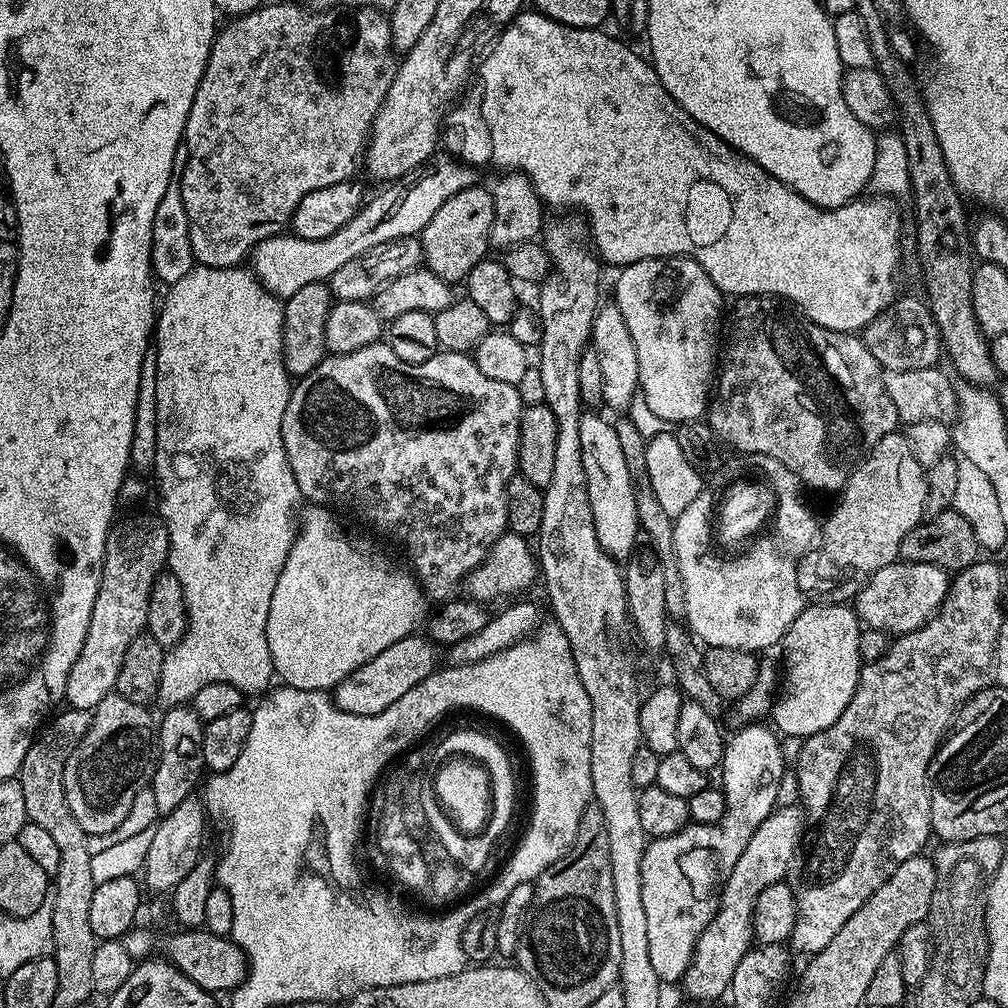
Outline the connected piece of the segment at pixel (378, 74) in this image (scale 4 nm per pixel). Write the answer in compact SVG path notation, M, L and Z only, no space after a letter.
M261 3L253 12L229 19L232 21L225 28L223 25L212 41L212 53L206 62L202 82L194 94L194 102L190 106L190 114L184 127L182 147L188 151L188 157L178 172L178 187L188 219L190 246L197 265L206 268L234 268L243 265L257 242L281 235L291 225L294 210L306 193L343 180L352 180L356 167L361 167L376 112L384 105L390 82L394 82L398 67L398 56L392 46L388 16L379 8L333 6L323 10L309 10L303 3L300 4Z

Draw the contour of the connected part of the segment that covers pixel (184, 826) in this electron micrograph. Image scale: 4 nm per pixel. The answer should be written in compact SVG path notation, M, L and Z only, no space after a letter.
M195 795L188 796L170 814L160 816L158 823L151 829L144 849L142 884L152 892L171 893L182 882L186 874L202 859L200 847L204 844L204 805Z

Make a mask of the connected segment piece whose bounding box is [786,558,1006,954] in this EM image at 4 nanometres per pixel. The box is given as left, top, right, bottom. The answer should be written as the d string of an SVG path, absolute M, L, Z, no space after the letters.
M985 558L976 559L972 565L957 571L951 577L948 585L948 597L942 602L940 611L932 619L927 620L922 627L913 632L905 632L897 635L889 643L886 654L874 662L864 664L860 670L860 680L857 682L856 692L850 698L849 705L842 711L842 716L828 729L822 730L803 741L801 752L794 765L798 786L800 787L799 803L806 813L806 820L809 825L820 824L817 828L809 827L800 838L800 843L796 850L796 857L792 859L792 867L788 869L786 881L792 888L793 896L796 899L796 921L790 939L792 945L800 952L815 954L821 952L824 947L846 926L850 914L890 878L890 874L899 864L906 862L906 858L921 855L928 844L928 836L933 835L932 819L930 818L930 781L928 778L928 767L930 762L936 757L936 750L944 743L949 735L950 727L948 723L952 720L952 712L956 712L960 707L963 709L975 697L976 693L983 692L989 687L990 677L994 672L994 661L996 659L996 640L1000 636L1000 627L1006 622L1006 616L1000 609L1000 595L1004 592L1004 576L1000 573L1000 568L992 560Z

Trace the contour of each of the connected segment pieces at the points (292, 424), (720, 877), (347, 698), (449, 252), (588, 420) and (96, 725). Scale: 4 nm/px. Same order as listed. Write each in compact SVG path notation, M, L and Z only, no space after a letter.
M377 342L368 346L362 346L360 350L354 350L350 354L342 354L341 356L335 354L325 355L323 362L318 366L314 366L314 370L310 370L310 374L301 376L295 381L292 393L290 394L290 402L286 406L286 414L282 418L282 442L286 446L286 458L290 462L290 470L294 470L294 482L298 482L298 490L305 501L313 504L323 504L325 506L337 506L336 504L341 504L344 508L357 508L360 511L361 518L366 523L373 524L378 531L385 532L386 535L400 540L405 554L408 555L409 562L407 561L407 563L410 565L411 571L414 573L416 579L420 581L420 586L424 590L425 597L429 601L436 600L435 602L443 602L453 599L461 591L463 580L484 561L486 554L492 549L492 543L508 528L508 483L512 481L512 477L517 475L518 472L520 462L520 419L522 418L525 407L526 405L522 402L522 398L518 394L515 384L498 382L494 378L482 374L482 370L478 370L476 361L471 355L462 352L446 352L440 350L437 351L436 355L426 358L426 362L411 364L410 362L402 362L402 358L398 358L398 354L394 354L394 350L386 342Z
M748 722L737 730L733 736L730 736L736 744L744 744L744 772L732 772L722 781L724 789L724 797L726 798L726 814L722 814L722 818L717 824L693 824L689 823L687 828L678 830L669 836L657 836L649 843L642 854L642 906L646 909L646 934L650 941L650 962L654 966L654 974L658 974L661 985L668 986L675 982L683 981L686 970L692 961L692 955L696 949L698 938L702 934L702 930L706 930L706 926L710 926L710 922L714 918L714 914L720 905L720 889L723 888L726 878L730 878L730 870L734 870L734 862L738 862L738 858L742 858L742 850L746 850L746 842L750 842L750 838L754 838L754 830L758 830L758 826L762 826L762 822L766 822L766 818L770 813L775 812L780 796L780 784L783 782L783 776L786 771L785 765L782 763L781 757L781 737L767 723L764 722Z
M413 634L394 642L394 646L386 646L382 654L370 658L354 674L342 678L334 689L334 699L338 710L346 714L358 714L359 716L373 716L382 714L386 706L394 706L402 694L414 690L418 682L422 682L430 673L437 671L436 664L437 645L433 644L424 634Z
M473 186L454 194L454 198L442 202L438 214L430 222L418 239L424 251L423 263L434 274L449 282L463 281L479 260L489 255L488 235L492 225L492 194L487 187Z
M584 410L580 414L582 467L586 469L586 490L590 490L590 514L594 514L594 534L598 534L602 550L624 562L633 555L637 547L636 536L641 535L638 512L634 507L634 488L630 486L630 470L618 442L616 425L596 412L599 411Z
M114 690L109 692L96 708L91 709L88 729L84 737L74 745L64 763L64 793L70 806L70 814L78 826L89 836L110 834L130 814L130 806L139 792L145 791L152 783L158 755L158 724L143 704L135 704L122 698Z

